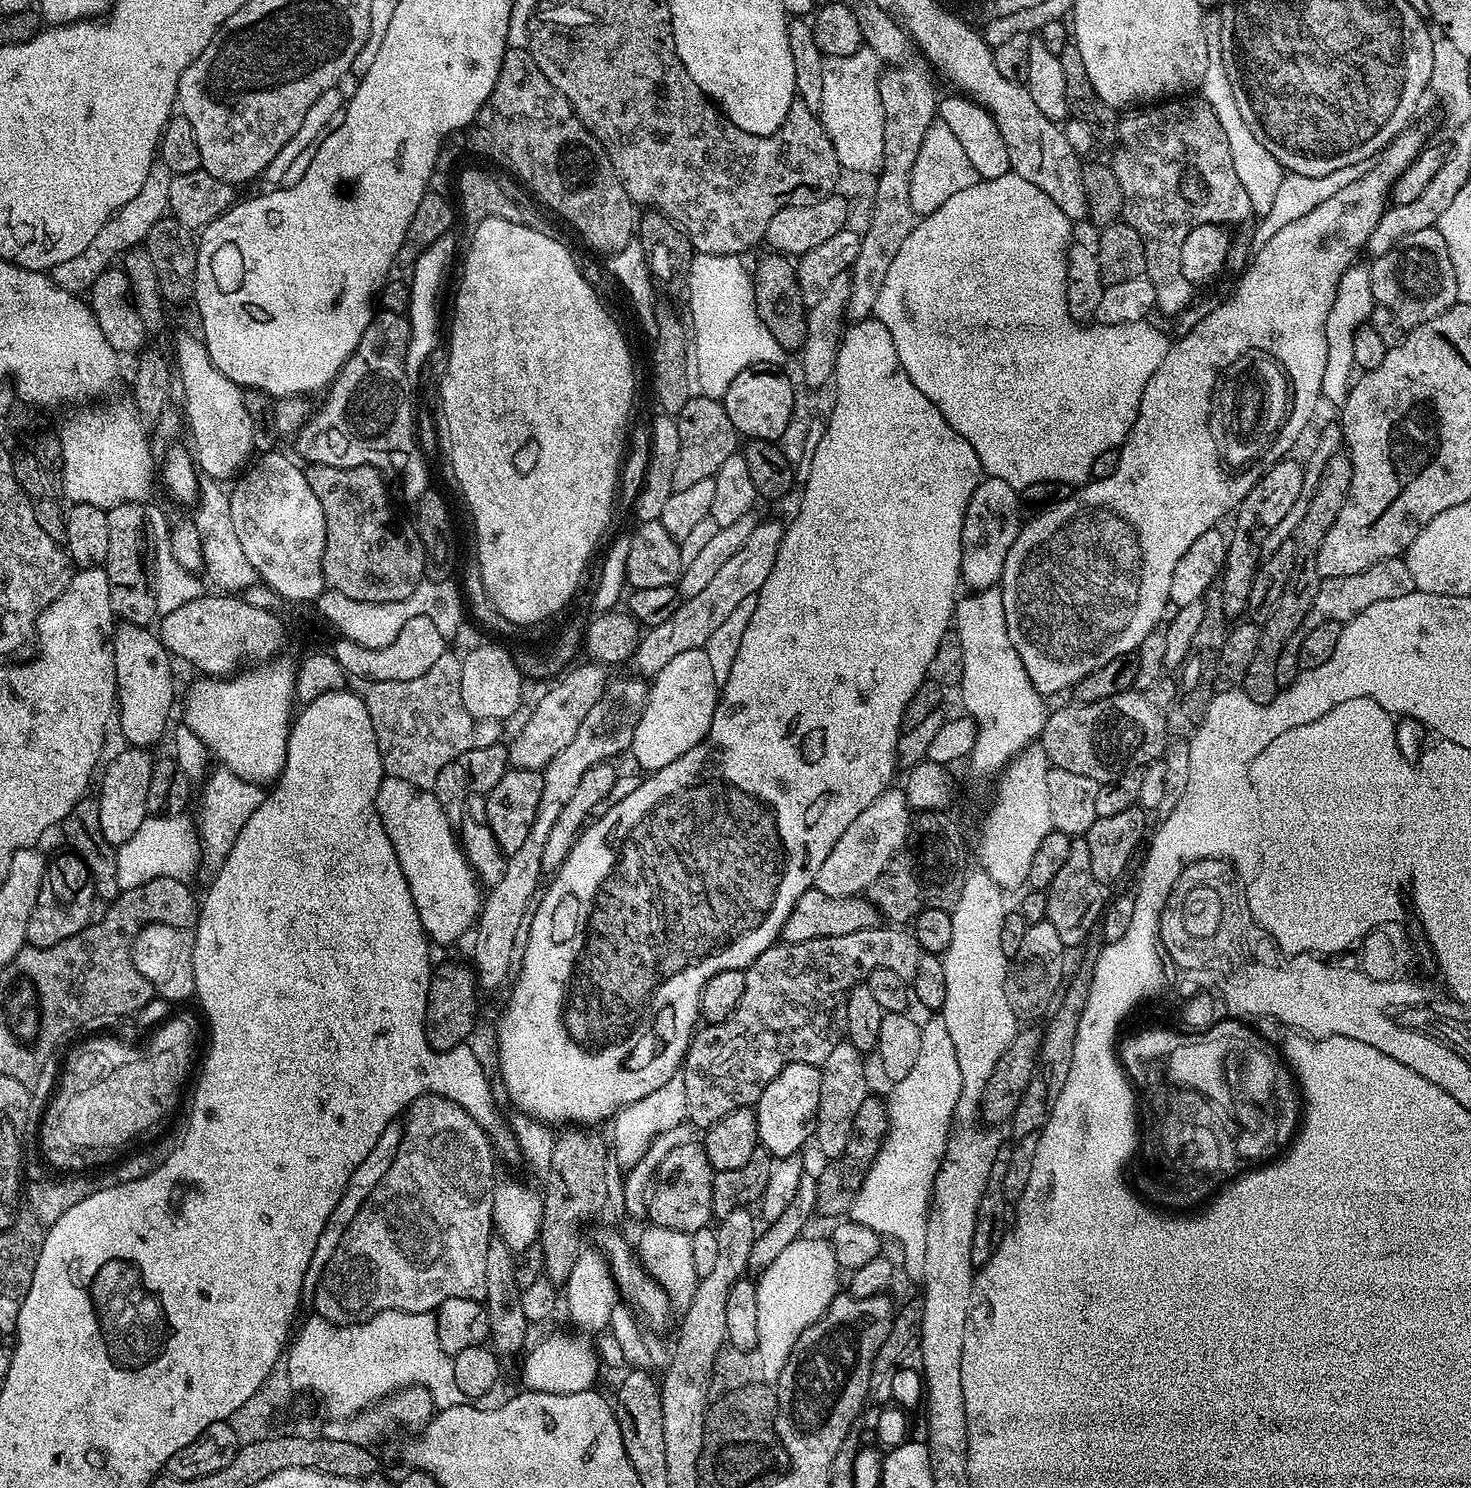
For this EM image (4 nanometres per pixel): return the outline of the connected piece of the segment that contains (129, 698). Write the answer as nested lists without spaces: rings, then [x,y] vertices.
[[[121,623],[112,638],[112,645],[120,732],[131,747],[151,749],[151,744],[163,738],[172,716],[172,699],[176,696],[176,688],[172,685],[173,657],[164,648],[159,635],[142,624]]]

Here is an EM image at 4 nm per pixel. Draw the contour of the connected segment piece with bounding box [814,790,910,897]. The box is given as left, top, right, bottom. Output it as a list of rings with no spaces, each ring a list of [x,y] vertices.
[[[889,790],[876,798],[870,806],[862,810],[861,814],[858,814],[858,818],[854,818],[850,826],[846,828],[846,833],[835,843],[834,849],[827,855],[826,860],[816,872],[814,886],[824,894],[834,897],[858,896],[865,893],[868,887],[877,880],[879,874],[882,874],[882,870],[890,863],[893,854],[904,847],[910,835],[908,812],[910,813],[910,805],[907,795],[903,791]]]

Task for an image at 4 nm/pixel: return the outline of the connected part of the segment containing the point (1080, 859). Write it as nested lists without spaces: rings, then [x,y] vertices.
[[[1073,839],[1066,863],[1062,865],[1060,873],[1054,877],[1054,882],[1050,882],[1046,891],[1047,920],[1052,923],[1054,930],[1058,930],[1058,938],[1062,938],[1066,946],[1082,943],[1091,934],[1092,927],[1095,929],[1101,923],[1106,909],[1105,889],[1090,870],[1090,846],[1087,839]]]

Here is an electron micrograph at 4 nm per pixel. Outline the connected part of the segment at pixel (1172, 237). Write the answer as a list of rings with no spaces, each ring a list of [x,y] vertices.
[[[1172,98],[1155,106],[1125,111],[1116,128],[1117,137],[1110,157],[1114,178],[1118,178],[1122,190],[1123,223],[1138,230],[1146,250],[1144,270],[1154,286],[1156,308],[1172,318],[1179,317],[1194,300],[1194,286],[1186,274],[1182,274],[1180,265],[1180,247],[1188,231],[1203,224],[1233,226],[1254,216],[1250,195],[1235,173],[1230,146],[1214,110],[1203,98],[1188,99],[1192,98]]]

